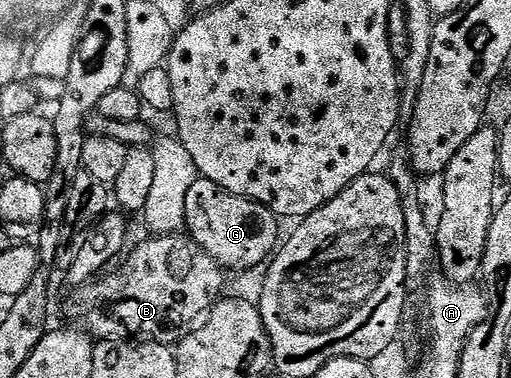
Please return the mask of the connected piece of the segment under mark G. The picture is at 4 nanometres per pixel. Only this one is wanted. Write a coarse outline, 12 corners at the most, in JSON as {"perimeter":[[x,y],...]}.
{"perimeter":[[200,179],[185,195],[189,236],[227,271],[262,266],[281,221]]}

